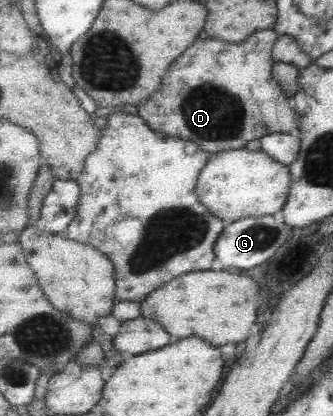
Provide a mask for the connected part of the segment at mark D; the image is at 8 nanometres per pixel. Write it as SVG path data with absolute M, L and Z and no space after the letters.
M272 28L256 32L242 43L228 43L213 38L198 39L169 66L162 86L137 107L137 113L146 119L153 131L188 139L201 145L209 155L229 149L243 149L249 141L260 140L267 134L298 134L302 125L296 113L294 98L290 98L274 78L276 61L273 52L280 37Z

